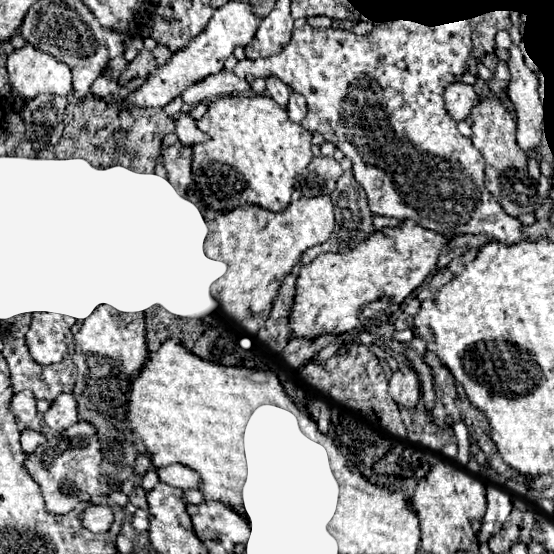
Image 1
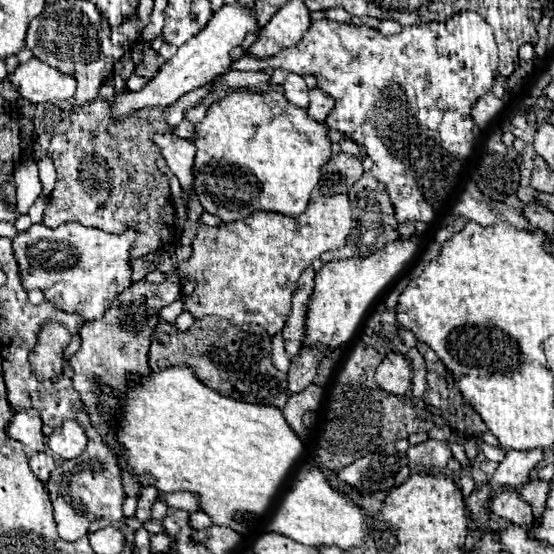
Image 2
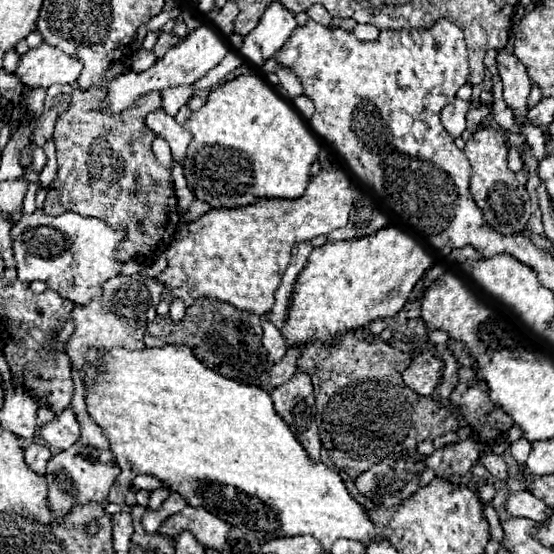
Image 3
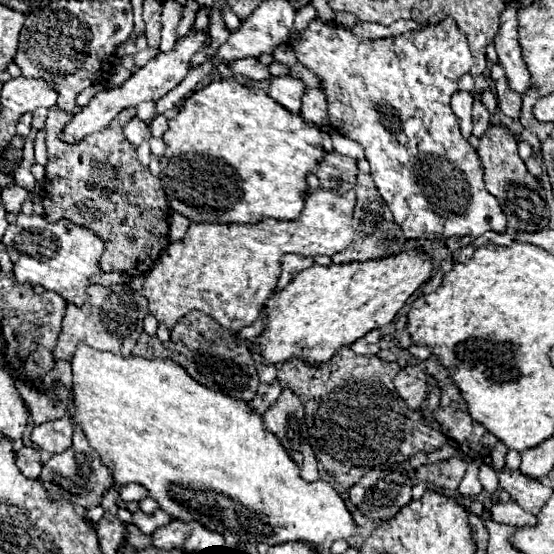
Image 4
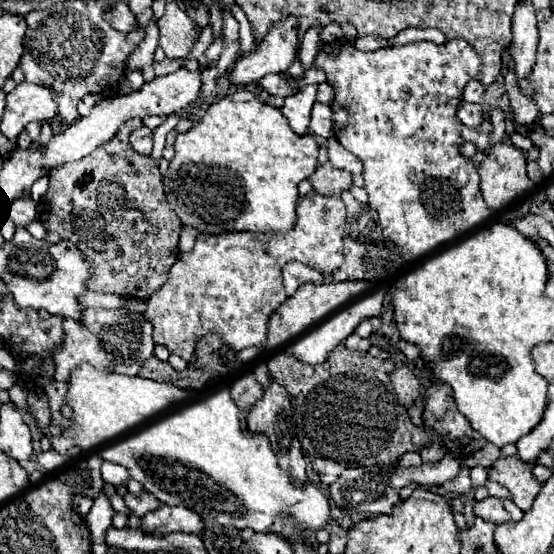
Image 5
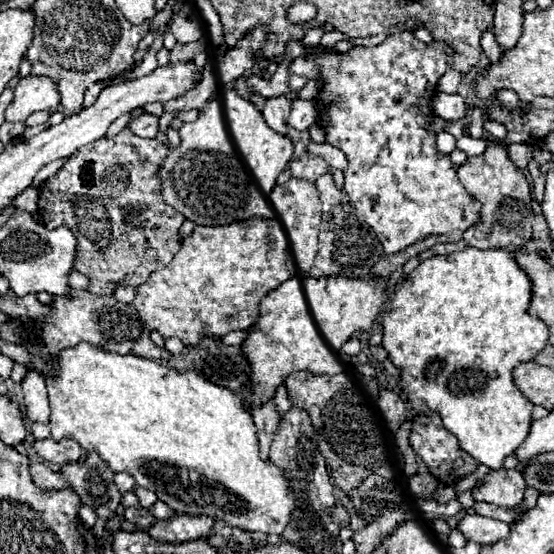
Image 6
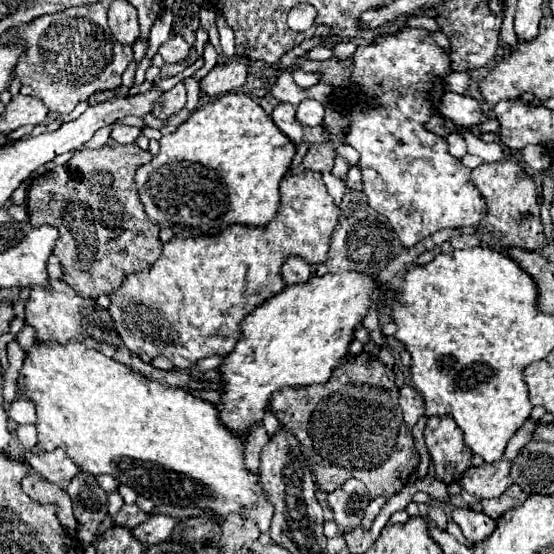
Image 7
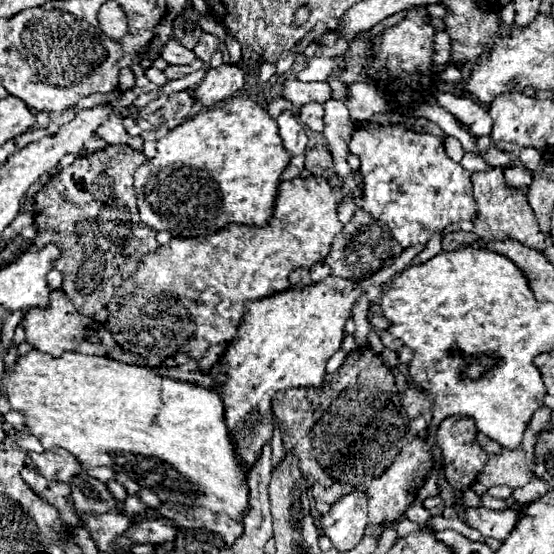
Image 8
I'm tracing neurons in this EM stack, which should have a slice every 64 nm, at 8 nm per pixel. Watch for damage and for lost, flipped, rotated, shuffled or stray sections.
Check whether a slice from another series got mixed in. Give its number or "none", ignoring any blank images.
none

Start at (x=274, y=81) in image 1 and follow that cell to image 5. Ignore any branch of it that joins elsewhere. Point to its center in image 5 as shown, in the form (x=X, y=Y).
(x=296, y=108)

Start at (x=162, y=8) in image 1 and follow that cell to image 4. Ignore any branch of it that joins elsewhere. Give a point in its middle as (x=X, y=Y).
(x=172, y=11)

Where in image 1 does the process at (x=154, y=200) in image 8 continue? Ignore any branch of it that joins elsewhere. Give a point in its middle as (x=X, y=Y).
(x=256, y=150)

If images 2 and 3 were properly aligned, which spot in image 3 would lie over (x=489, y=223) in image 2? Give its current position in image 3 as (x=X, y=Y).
(x=495, y=253)

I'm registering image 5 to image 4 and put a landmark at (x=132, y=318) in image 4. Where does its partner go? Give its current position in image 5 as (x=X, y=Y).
(x=143, y=339)

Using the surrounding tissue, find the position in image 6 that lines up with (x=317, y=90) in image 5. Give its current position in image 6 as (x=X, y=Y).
(x=298, y=86)

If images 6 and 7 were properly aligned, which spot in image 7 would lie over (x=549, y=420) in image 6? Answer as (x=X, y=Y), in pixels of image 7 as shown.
(x=553, y=416)

